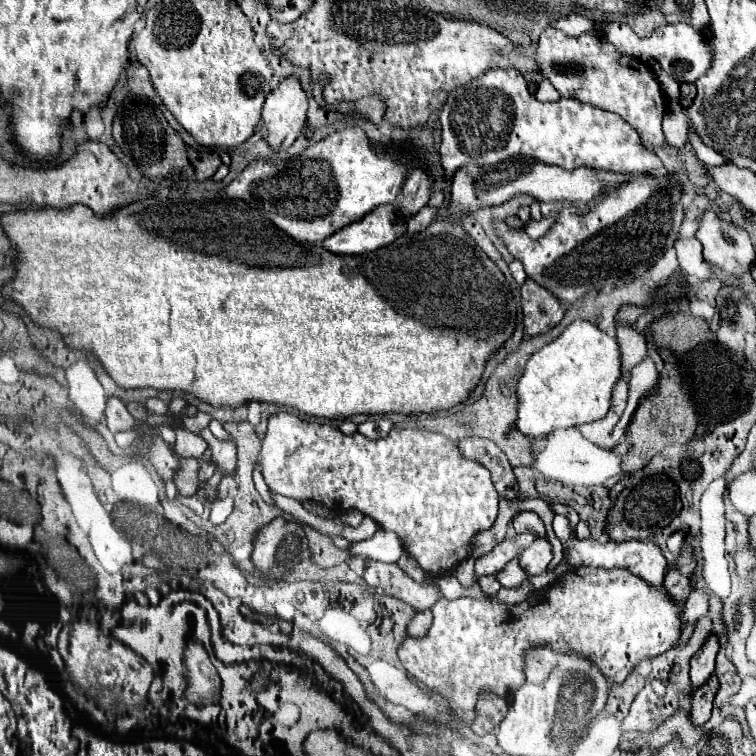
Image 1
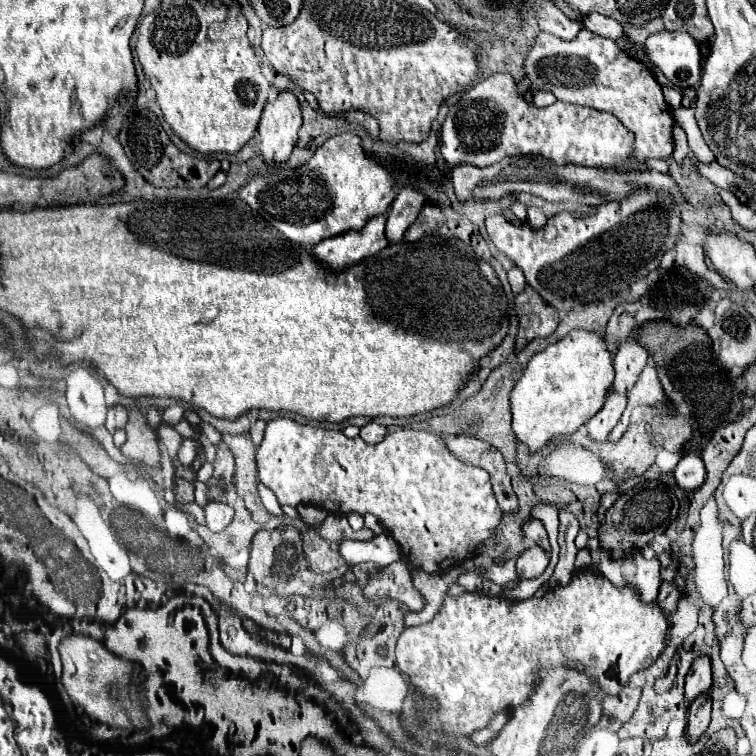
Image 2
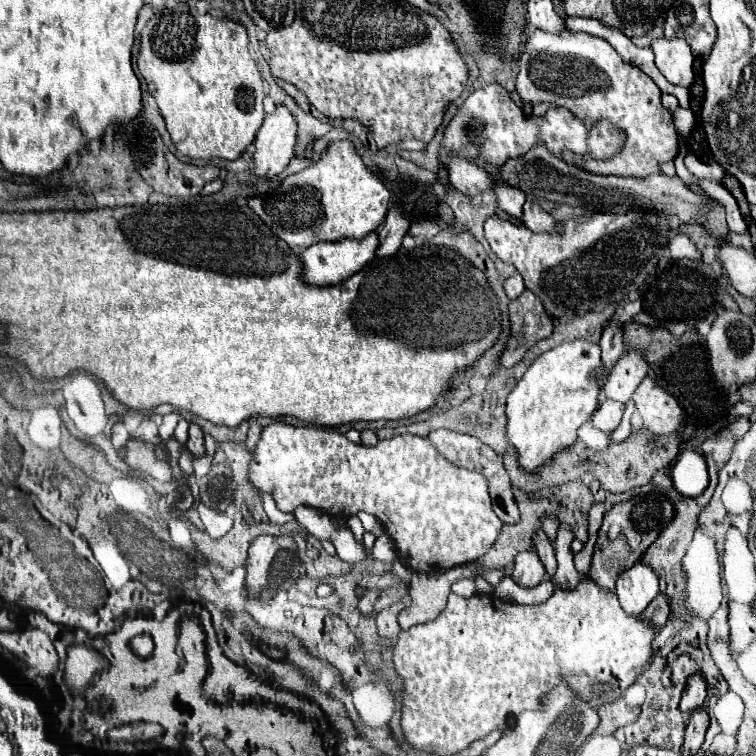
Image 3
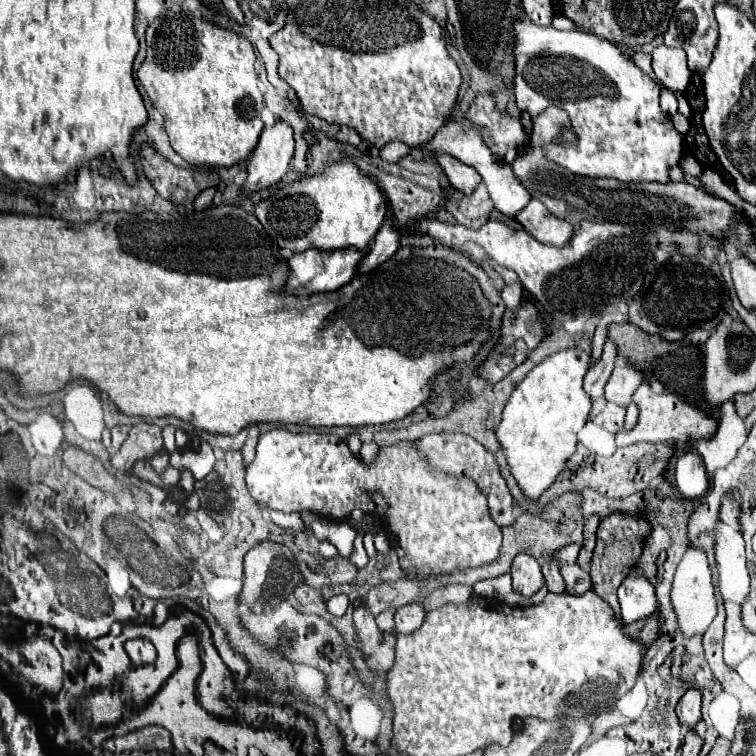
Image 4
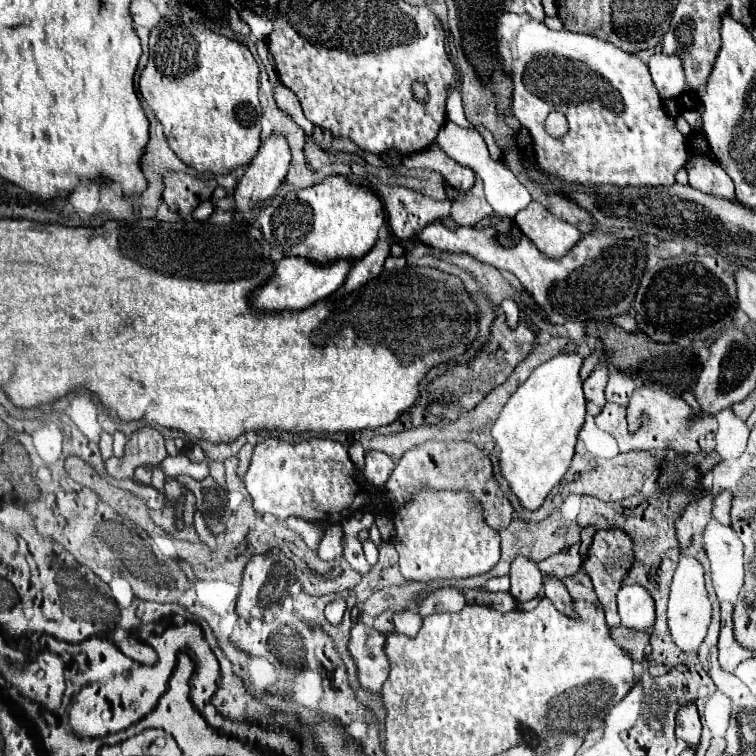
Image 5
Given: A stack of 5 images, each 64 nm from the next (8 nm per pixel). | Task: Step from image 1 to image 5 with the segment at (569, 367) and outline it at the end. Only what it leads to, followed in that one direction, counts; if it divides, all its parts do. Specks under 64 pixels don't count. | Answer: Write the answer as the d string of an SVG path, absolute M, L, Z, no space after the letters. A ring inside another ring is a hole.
M568 352L540 364L510 396L492 428L502 472L526 510L538 510L542 506L548 492L566 474L574 456L578 432L586 416L580 378L582 362L584 358L580 354Z

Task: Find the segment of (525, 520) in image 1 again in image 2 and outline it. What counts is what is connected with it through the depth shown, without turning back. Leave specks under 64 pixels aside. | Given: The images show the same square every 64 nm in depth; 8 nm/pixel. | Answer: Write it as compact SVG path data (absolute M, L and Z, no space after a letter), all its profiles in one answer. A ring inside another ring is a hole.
M528 518L528 522L522 526L522 534L526 536L526 538L530 538L530 540L534 540L536 544L540 544L546 552L550 552L550 544L548 544L548 536L546 536L546 530L544 530L544 526L542 526L542 522L540 520L536 520L536 518Z

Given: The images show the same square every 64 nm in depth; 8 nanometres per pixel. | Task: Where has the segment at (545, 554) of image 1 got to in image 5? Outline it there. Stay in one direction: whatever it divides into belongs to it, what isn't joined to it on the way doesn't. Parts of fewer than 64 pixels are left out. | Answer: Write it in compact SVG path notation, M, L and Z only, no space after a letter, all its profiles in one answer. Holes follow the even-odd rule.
M518 556L512 562L510 580L512 580L510 594L518 604L536 598L542 590L542 574L538 570L538 564L524 556Z

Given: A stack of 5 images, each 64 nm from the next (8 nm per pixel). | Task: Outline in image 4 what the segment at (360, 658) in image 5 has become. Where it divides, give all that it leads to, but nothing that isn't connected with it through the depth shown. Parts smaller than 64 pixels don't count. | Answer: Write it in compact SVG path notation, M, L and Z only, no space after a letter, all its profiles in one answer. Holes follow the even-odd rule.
M360 604L354 610L354 622L356 622L358 638L362 642L362 650L368 658L370 668L388 672L394 664L396 640L392 640L390 634L382 634L378 630L378 626L374 624L374 616L368 612L366 604Z

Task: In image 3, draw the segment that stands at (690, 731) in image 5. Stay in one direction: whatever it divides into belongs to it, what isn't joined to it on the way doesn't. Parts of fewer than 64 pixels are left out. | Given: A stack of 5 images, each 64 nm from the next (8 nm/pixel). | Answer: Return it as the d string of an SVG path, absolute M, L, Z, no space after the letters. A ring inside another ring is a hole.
M700 672L692 674L688 678L686 688L684 688L684 694L682 694L682 700L680 700L680 710L690 714L694 708L704 706L704 702L706 702L706 688L708 688L708 684L706 684L704 676Z

